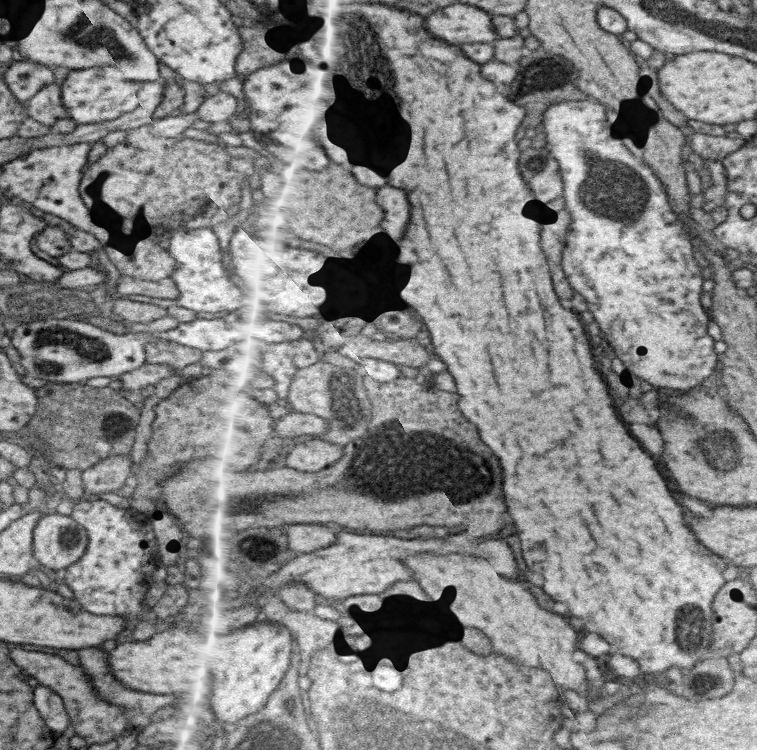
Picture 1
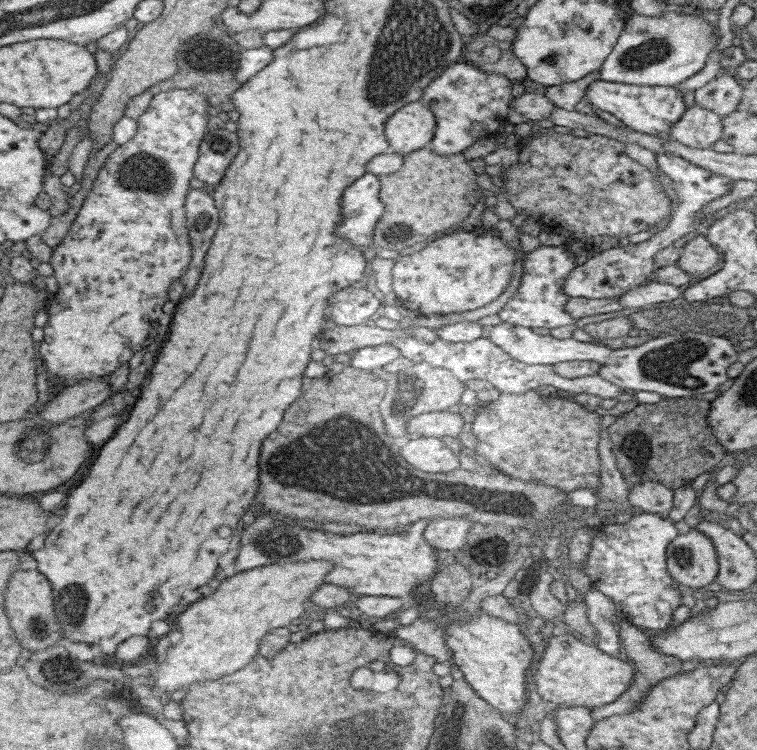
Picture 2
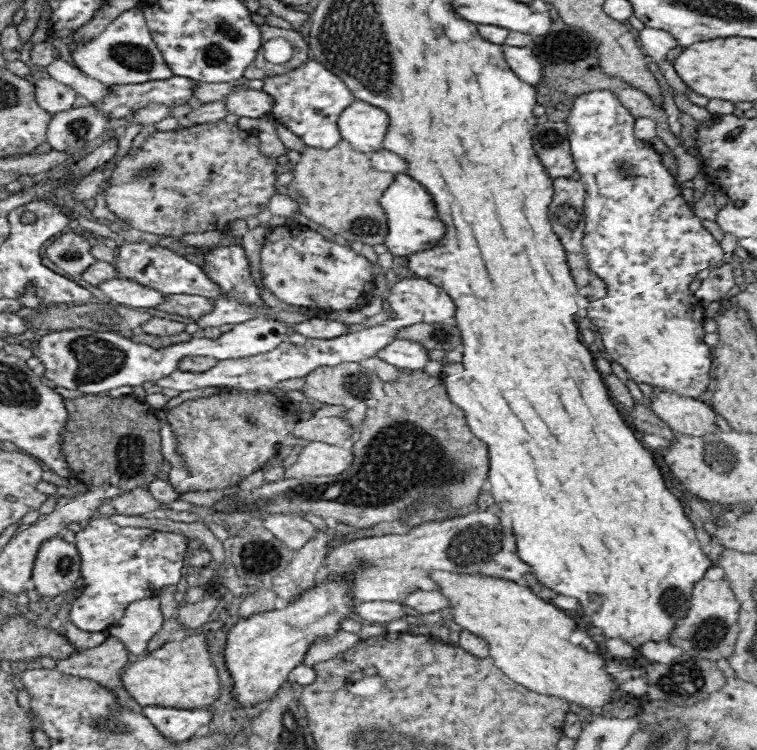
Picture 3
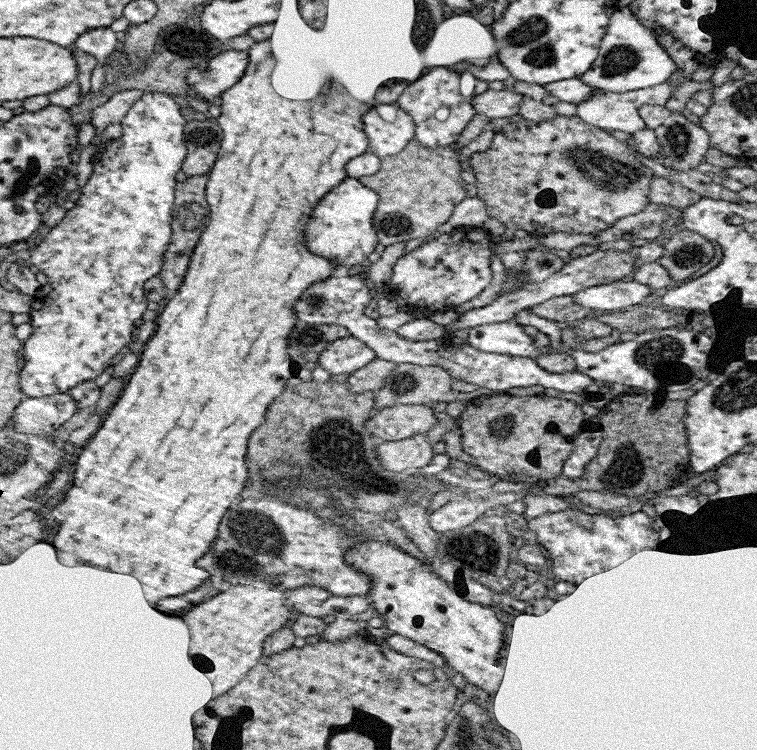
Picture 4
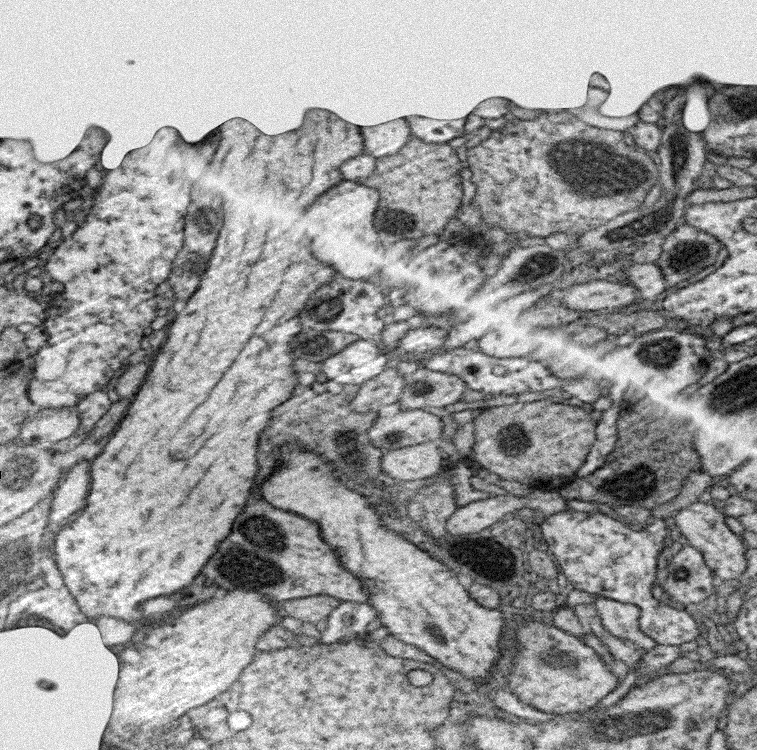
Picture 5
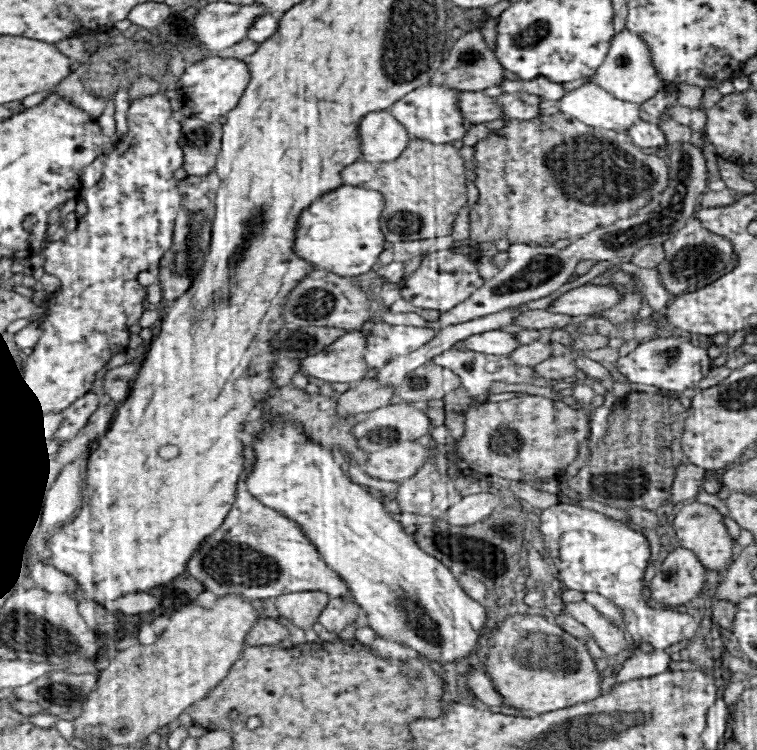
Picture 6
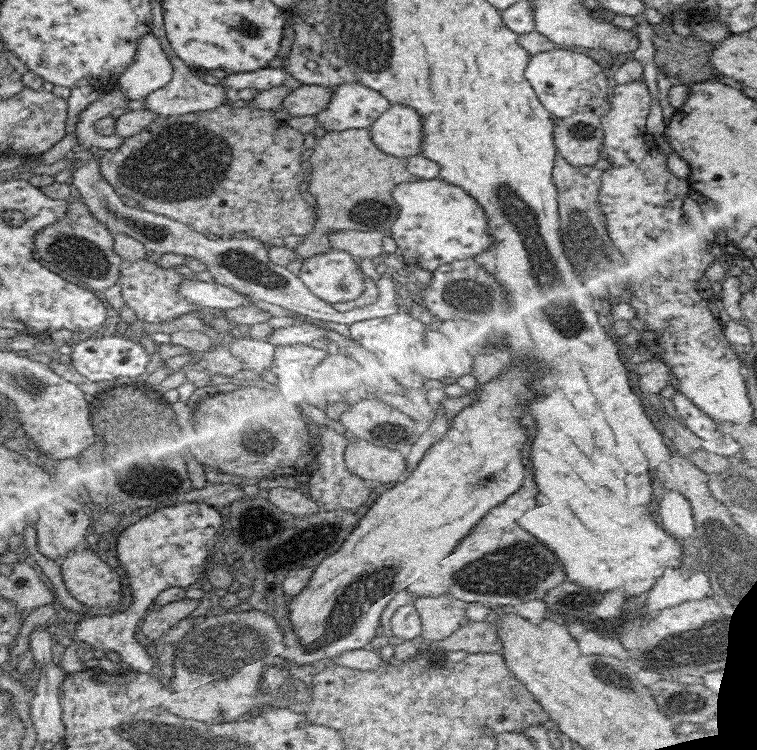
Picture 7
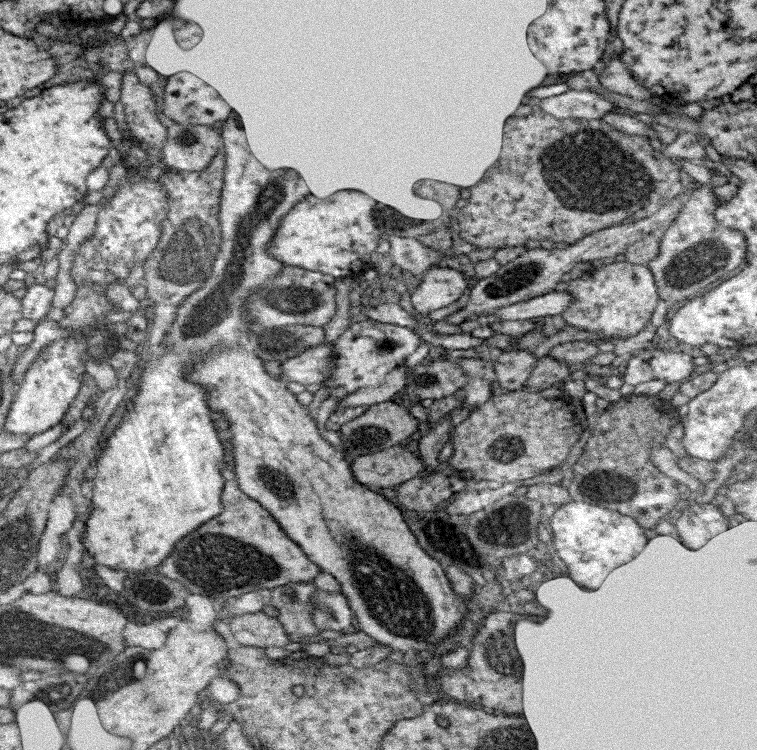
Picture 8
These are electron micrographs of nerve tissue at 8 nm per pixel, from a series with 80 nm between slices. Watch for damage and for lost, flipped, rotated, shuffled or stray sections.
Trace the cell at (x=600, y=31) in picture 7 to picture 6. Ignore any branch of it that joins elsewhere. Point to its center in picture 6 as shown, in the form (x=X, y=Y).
(x=218, y=25)

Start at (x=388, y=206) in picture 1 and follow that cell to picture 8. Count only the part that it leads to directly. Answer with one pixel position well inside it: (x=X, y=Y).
(x=333, y=231)

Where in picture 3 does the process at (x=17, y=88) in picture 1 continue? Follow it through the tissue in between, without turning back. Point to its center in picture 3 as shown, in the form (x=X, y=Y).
(x=54, y=97)

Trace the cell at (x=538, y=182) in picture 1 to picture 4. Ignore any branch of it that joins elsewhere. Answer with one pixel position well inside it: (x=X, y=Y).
(x=202, y=139)

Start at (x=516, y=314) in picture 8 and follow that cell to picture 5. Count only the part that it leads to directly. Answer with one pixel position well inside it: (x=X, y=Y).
(x=601, y=295)

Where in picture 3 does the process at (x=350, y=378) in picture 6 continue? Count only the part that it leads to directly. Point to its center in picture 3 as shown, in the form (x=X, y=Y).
(x=408, y=355)

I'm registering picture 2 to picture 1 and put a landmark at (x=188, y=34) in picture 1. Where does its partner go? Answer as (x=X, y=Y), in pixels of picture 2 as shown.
(x=575, y=34)

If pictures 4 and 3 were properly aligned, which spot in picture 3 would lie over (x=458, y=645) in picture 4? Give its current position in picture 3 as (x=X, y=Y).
(x=280, y=652)

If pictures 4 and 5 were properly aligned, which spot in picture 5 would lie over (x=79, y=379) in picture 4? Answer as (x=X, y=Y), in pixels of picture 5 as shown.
(x=93, y=385)

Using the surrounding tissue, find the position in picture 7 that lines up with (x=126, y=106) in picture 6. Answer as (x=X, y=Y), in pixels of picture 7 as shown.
(x=647, y=98)

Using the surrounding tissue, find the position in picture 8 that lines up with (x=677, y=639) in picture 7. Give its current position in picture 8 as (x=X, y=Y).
(x=62, y=631)

